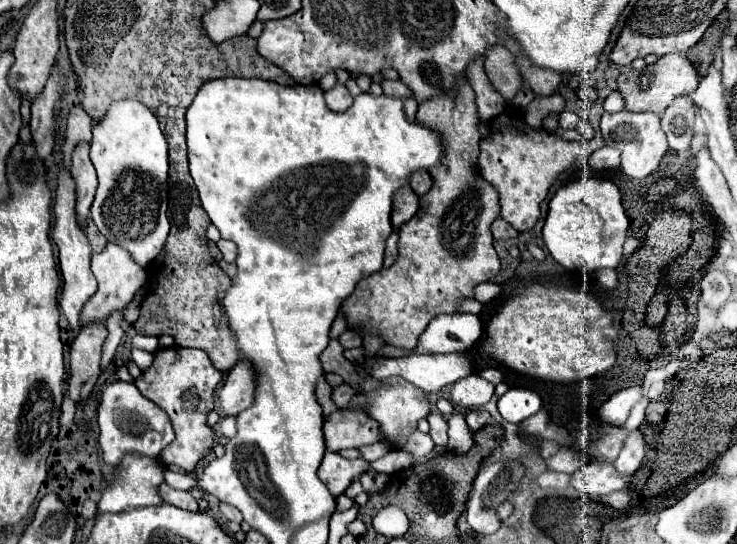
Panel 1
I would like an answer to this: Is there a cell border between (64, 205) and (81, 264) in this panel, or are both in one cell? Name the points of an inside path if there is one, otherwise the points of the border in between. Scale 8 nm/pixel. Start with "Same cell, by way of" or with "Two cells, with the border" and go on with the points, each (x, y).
Same cell, by way of (77, 250)

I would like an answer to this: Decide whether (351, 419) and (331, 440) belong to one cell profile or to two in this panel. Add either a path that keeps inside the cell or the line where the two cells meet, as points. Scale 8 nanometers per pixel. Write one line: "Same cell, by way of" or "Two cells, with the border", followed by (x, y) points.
Same cell, by way of (342, 428)

